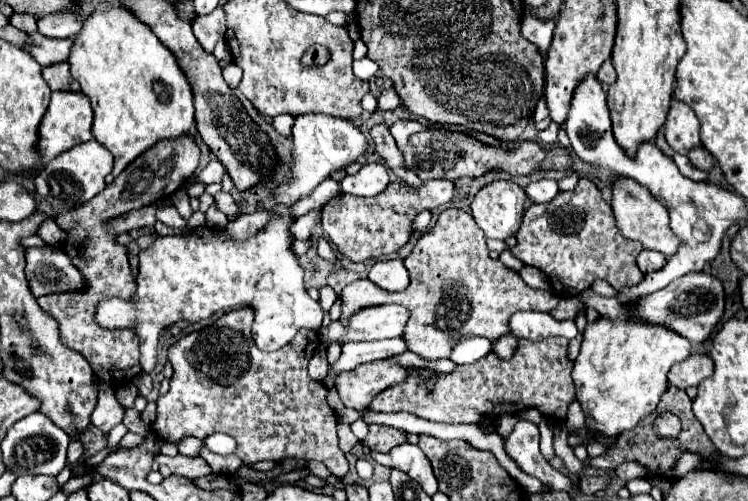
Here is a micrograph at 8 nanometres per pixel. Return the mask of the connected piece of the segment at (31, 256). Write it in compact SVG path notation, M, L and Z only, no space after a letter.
M60 246L26 248L28 282L36 298L54 292L68 292L82 288L82 276Z

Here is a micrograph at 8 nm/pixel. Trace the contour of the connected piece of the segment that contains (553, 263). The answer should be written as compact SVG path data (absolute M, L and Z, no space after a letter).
M580 178L574 190L558 192L550 202L528 206L514 236L518 244L512 248L512 254L522 264L542 270L560 298L578 296L588 290L594 280L606 280L620 290L636 286L644 278L636 264L642 244L634 244L618 232L610 204L588 178Z

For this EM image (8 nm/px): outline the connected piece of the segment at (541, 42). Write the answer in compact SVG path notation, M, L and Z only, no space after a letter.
M534 14L524 16L522 20L522 36L536 44L542 54L548 52L548 46L552 42L552 32L554 32L554 20L540 20Z

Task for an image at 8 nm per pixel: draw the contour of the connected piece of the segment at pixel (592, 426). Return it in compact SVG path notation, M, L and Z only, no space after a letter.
M622 314L618 320L606 320L600 316L594 324L586 326L582 348L578 358L574 360L572 378L576 384L576 400L582 406L582 412L586 414L586 430L590 434L590 442L596 440L596 436L604 438L616 438L624 430L634 430L640 420L648 414L652 414L660 402L662 392L668 388L668 370L690 356L690 342L676 332L670 332L666 328L648 326L648 324L636 324L630 322L626 314Z

